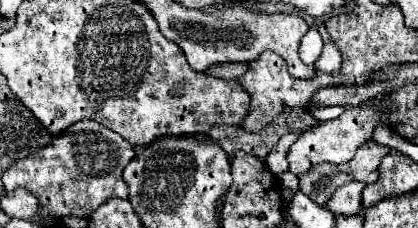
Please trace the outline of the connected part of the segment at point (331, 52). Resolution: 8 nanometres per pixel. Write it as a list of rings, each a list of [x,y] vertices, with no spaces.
[[[319,26],[319,32],[323,36],[323,52],[321,56],[317,58],[315,62],[315,68],[321,70],[321,72],[327,72],[327,74],[337,74],[339,68],[341,68],[341,54],[339,54],[339,48],[335,46],[335,42],[331,40],[329,32],[325,26]]]

